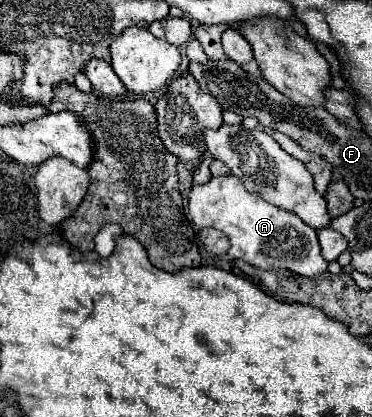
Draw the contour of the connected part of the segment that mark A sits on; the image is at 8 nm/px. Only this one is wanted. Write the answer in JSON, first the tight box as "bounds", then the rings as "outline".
{"bounds":[190,175,328,277],"outline":[[[234,175],[210,179],[206,185],[194,185],[190,191],[190,215],[198,227],[212,227],[230,239],[228,255],[242,259],[258,269],[290,271],[302,277],[316,277],[326,271],[328,263],[320,255],[316,231],[306,225],[296,213],[284,211],[258,195],[244,189]]]}

